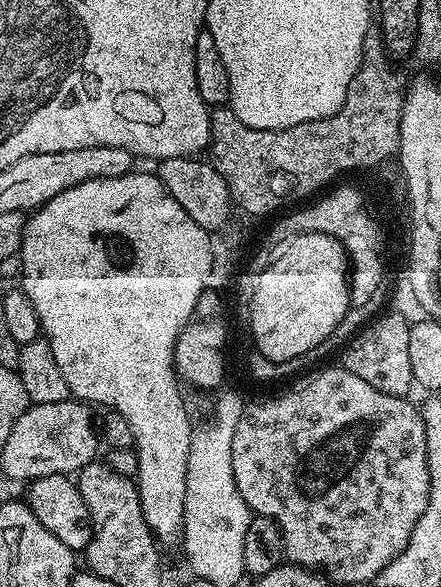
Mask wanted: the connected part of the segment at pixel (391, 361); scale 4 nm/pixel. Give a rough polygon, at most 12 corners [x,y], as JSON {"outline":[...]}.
{"outline":[[397,312],[344,345],[343,367],[383,394],[415,388]]}

